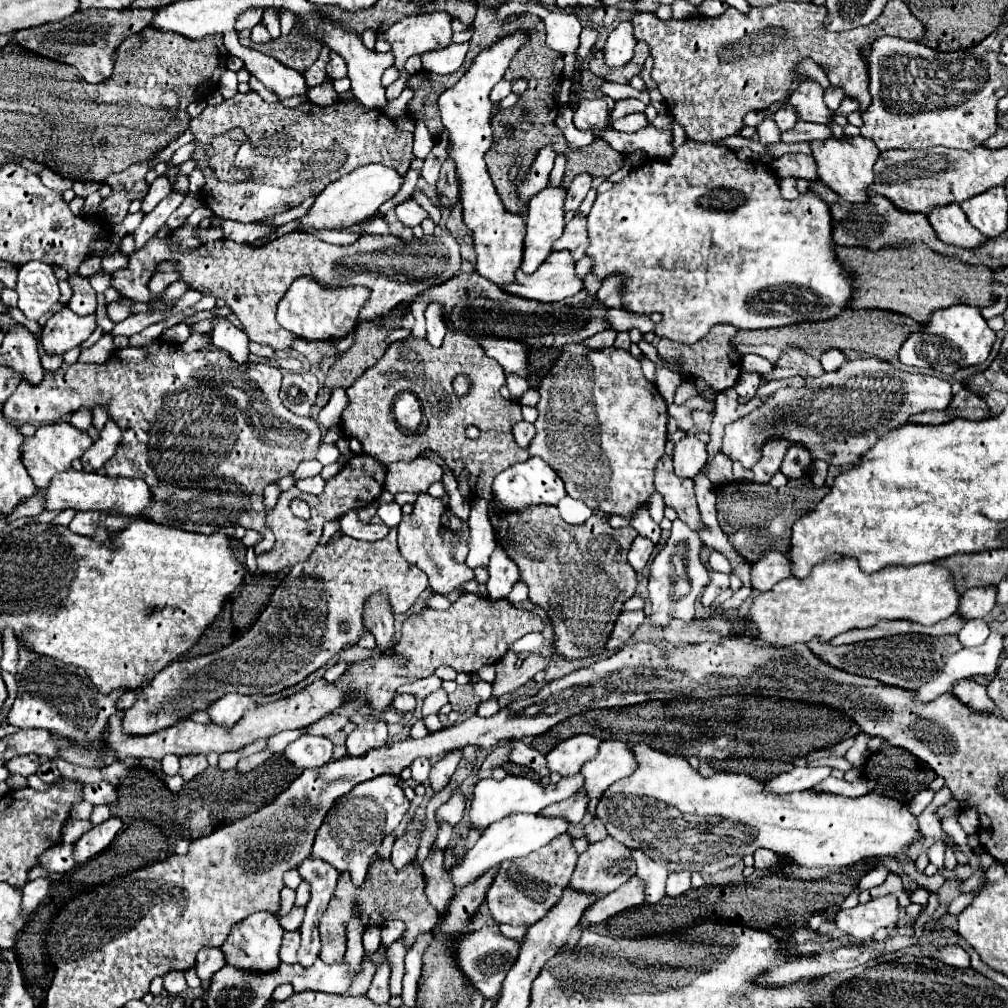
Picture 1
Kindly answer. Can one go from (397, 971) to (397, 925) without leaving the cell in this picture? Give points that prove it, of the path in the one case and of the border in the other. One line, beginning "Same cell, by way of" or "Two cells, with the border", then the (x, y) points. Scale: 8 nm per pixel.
Two cells, with the border (387, 949), (395, 941), (401, 939)

